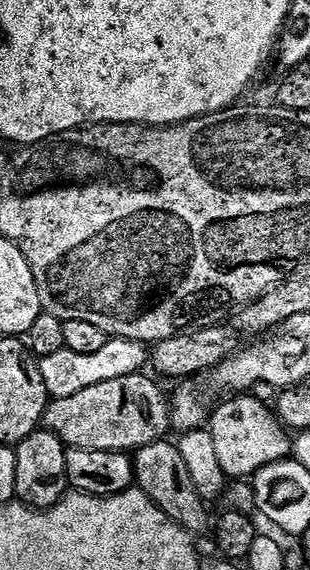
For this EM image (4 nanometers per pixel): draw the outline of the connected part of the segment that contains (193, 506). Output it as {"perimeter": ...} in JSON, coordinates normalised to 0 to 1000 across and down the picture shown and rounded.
{"perimeter":[[[500,768],[474,782],[439,788],[423,800],[429,811],[429,839],[439,854],[455,858],[539,909],[552,909],[565,918],[581,919],[600,933],[626,942],[677,939],[681,905],[661,893],[661,877],[648,872],[648,863],[635,858],[635,849],[623,844],[623,828],[610,823],[610,814],[597,809],[597,800],[558,779],[519,768]]]}

